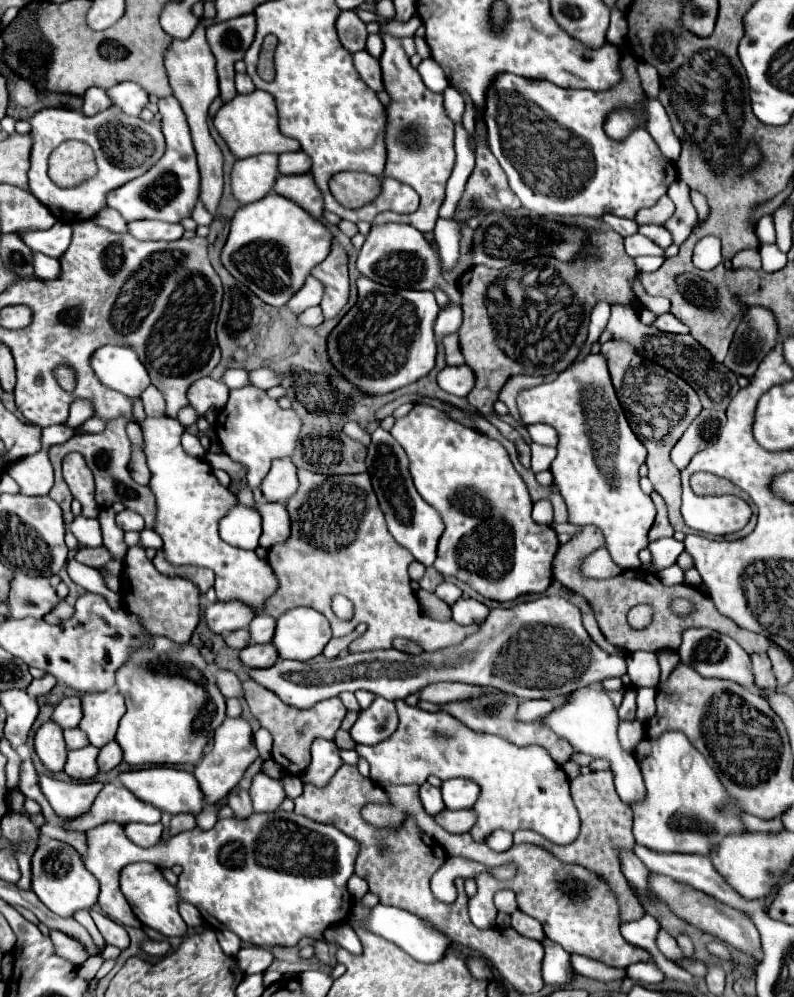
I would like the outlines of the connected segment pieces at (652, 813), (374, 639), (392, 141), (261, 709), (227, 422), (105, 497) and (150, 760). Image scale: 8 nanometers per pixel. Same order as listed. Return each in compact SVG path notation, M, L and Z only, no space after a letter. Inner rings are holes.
M665 732L657 740L645 738L635 754L647 788L645 800L631 806L635 814L633 836L637 844L653 848L655 852L709 854L725 834L743 830L737 818L739 808L729 804L729 796L715 770L681 732Z
M299 470L297 476L299 488L291 500L287 500L291 536L285 544L279 544L277 556L275 546L267 556L267 562L279 580L279 590L267 600L263 610L265 614L277 618L291 608L307 606L329 620L333 636L345 636L353 632L357 624L365 622L367 632L349 644L349 654L387 650L391 648L391 640L397 636L413 640L423 652L435 652L459 644L477 632L479 624L461 626L453 620L439 622L421 612L407 574L407 566L413 562L413 556L409 550L397 546L393 536L389 536L367 472L323 476ZM335 594L343 594L353 602L355 612L351 620L341 620L333 614L331 600Z
M383 36L385 52L379 58L385 92L391 102L387 106L387 128L385 128L385 146L387 146L387 166L385 174L397 178L413 186L419 194L421 204L413 214L379 214L373 224L387 222L403 222L419 232L433 232L435 222L439 218L439 208L445 200L445 184L451 176L455 164L455 148L453 148L453 122L447 118L443 110L443 96L429 92L415 68L411 68L409 58L405 56L399 38Z
M255 680L243 682L245 700L251 708L251 714L259 720L259 724L271 732L273 738L272 759L275 760L286 772L301 775L311 761L311 745L315 738L325 738L332 741L335 732L341 726L341 720L347 714L347 708L341 704L341 698L329 698L319 702L313 708L293 708L285 704L279 696L271 690L263 688Z
M245 386L237 390L229 390L229 400L223 408L223 414L217 416L217 438L235 462L247 466L247 484L249 488L257 488L263 476L269 472L273 458L291 456L295 444L299 440L301 422L295 410L283 410L277 406L277 400L271 400L265 390Z
M112 420L107 424L103 432L98 434L83 434L75 435L65 444L59 444L55 448L49 450L49 459L54 469L54 485L49 492L49 497L55 500L63 510L63 518L67 527L73 522L75 516L71 512L72 494L62 477L62 467L60 464L69 452L79 452L83 454L87 466L91 468L93 476L95 476L95 500L101 508L109 508L115 502L123 502L123 504L131 504L133 510L137 514L143 516L145 526L151 528L155 522L155 496L151 492L149 486L141 486L135 484L135 480L131 478L129 470L127 470L127 462L131 458L131 444L127 436L126 427L128 422L126 420Z
M145 636L143 644L135 648L127 662L117 670L115 686L127 706L127 714L121 718L115 740L123 750L123 762L129 766L197 764L203 756L203 748L213 738L213 732L225 720L225 698L199 650L191 644L177 644L167 636Z

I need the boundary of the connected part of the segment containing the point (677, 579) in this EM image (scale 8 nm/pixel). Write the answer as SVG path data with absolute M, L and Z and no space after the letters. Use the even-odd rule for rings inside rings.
M677 564L661 570L657 576L659 576L659 580L661 580L665 586L673 586L673 584L681 584L681 582L683 582L683 570L681 570Z

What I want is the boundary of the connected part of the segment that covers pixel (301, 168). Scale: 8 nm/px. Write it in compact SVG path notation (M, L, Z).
M301 150L279 156L279 174L281 176L299 176L299 174L307 174L309 170L311 170L311 160Z

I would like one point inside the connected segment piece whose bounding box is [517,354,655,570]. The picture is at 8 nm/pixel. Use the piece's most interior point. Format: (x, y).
(598, 456)

